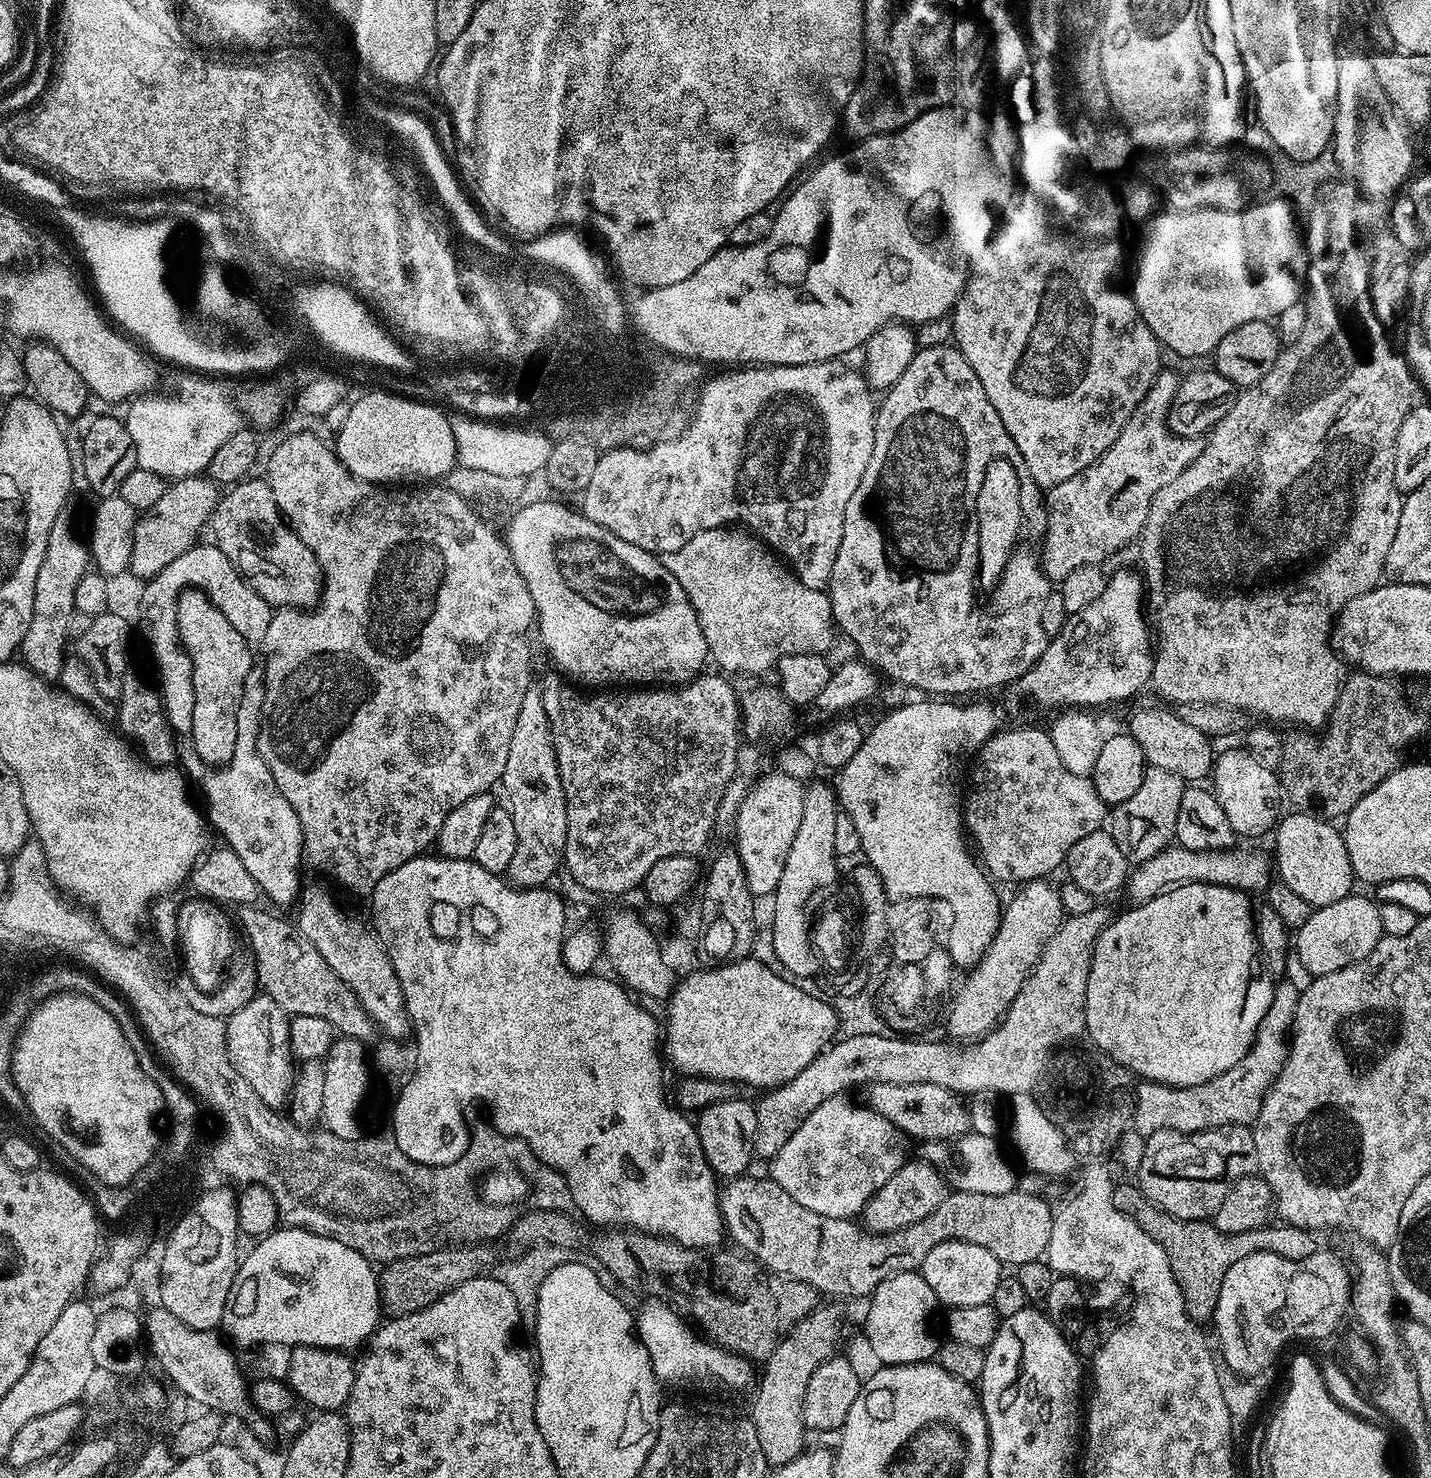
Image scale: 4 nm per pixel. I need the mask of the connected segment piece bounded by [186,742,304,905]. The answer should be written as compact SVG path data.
M254 742L248 744L248 760L240 759L232 759L222 770L210 764L196 764L192 771L187 771L187 779L195 787L197 784L204 795L207 823L215 831L217 828L224 835L223 843L242 858L261 893L276 904L295 905L302 887L300 864L304 860L304 835L298 814L282 798L282 790L278 790Z

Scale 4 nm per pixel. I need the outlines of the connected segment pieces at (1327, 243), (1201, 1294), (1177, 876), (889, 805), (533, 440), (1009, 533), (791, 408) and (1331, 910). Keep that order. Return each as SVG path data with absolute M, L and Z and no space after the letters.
M1325 179L1321 183L1314 194L1314 206L1310 206L1306 214L1306 327L1302 335L1298 342L1281 347L1274 366L1270 366L1262 382L1243 389L1233 399L1226 418L1219 420L1207 433L1202 454L1198 454L1174 482L1162 486L1162 490L1154 494L1144 542L1144 562L1138 567L1146 589L1146 616L1154 631L1151 687L1156 687L1176 706L1221 704L1277 725L1296 724L1292 726L1300 730L1320 730L1327 725L1346 679L1346 665L1333 652L1330 643L1336 617L1346 602L1375 588L1385 575L1384 563L1394 543L1394 534L1398 534L1398 518L1402 518L1404 505L1394 482L1394 450L1398 430L1402 430L1402 418L1414 407L1414 373L1408 366L1405 349L1392 341L1400 316L1390 305L1379 308L1372 301L1382 299L1388 288L1395 286L1406 253L1392 229L1389 209L1385 205L1383 208L1379 199L1365 196L1347 179L1339 179Z
M1135 1183L1115 1185L1114 1206L1118 1206L1118 1210L1126 1214L1126 1218L1138 1222L1138 1226L1142 1226L1142 1230L1146 1230L1146 1234L1150 1234L1150 1238L1154 1238L1154 1242L1158 1242L1162 1250L1166 1250L1170 1270L1174 1270L1174 1278L1182 1290L1184 1310L1191 1320L1197 1322L1211 1321L1215 1317L1222 1278L1226 1270L1230 1270L1230 1266L1238 1262L1238 1258L1246 1258L1246 1254L1255 1252L1269 1252L1282 1258L1301 1260L1310 1258L1310 1254L1318 1250L1317 1233L1293 1224L1276 1222L1242 1234L1222 1234L1222 1230L1218 1230L1215 1223L1208 1220L1179 1220L1147 1200L1144 1191Z
M1240 842L1230 848L1222 850L1186 850L1179 846L1169 846L1154 854L1154 858L1146 858L1146 862L1135 865L1128 873L1126 893L1136 904L1145 904L1150 898L1158 898L1158 894L1169 892L1178 884L1221 884L1227 888L1239 888L1242 892L1249 894L1267 893L1274 882L1274 856L1271 851L1263 852L1260 848L1251 848L1251 843Z
M916 698L913 704L904 704L901 708L896 708L893 712L888 712L876 725L867 729L862 746L858 748L858 754L846 762L846 766L835 773L834 787L836 789L836 799L840 802L843 815L854 818L854 826L858 829L858 838L862 838L862 846L868 849L868 857L874 862L875 868L884 871L884 876L892 892L907 894L908 892L936 892L946 894L948 899L953 900L957 905L957 928L954 933L954 952L952 962L957 969L971 970L975 968L977 962L986 954L990 942L994 942L994 934L1000 925L1002 915L1002 900L996 897L993 881L986 875L985 869L978 863L977 857L970 851L966 843L966 832L962 827L962 796L956 793L956 779L960 776L960 771L964 768L964 760L971 761L976 753L980 751L983 744L1001 731L1000 712L992 704L964 704L968 702L953 702L948 698Z
M460 418L451 421L456 458L461 469L469 472L485 472L530 478L535 472L543 473L548 466L553 441L547 435L527 432L524 428L499 428L496 422L479 418Z
M992 464L988 471L988 484L984 492L978 492L980 498L980 531L979 531L979 570L977 581L981 589L992 590L1010 560L1012 551L1017 547L1018 536L1022 534L1019 527L1021 500L1016 500L1016 476L1008 464Z
M843 359L823 360L813 364L778 364L775 366L744 366L739 370L728 370L725 376L716 376L707 381L699 389L694 401L694 415L691 417L690 433L692 444L674 444L663 442L652 448L614 448L601 455L598 466L594 466L594 475L589 485L583 490L582 511L598 526L610 530L622 542L630 542L642 550L653 554L677 552L702 530L722 528L725 526L743 525L763 540L769 549L775 550L796 573L802 586L810 586L810 590L825 591L834 574L834 558L838 558L838 546L842 542L844 515L850 498L854 498L854 490L858 490L858 482L862 482L862 474L866 474L866 466L874 450L874 430L876 429L877 405L872 404L873 389L867 379Z
M1353 894L1342 898L1342 902L1330 902L1330 906L1322 906L1312 911L1310 918L1302 922L1300 928L1294 932L1294 956L1300 959L1300 964L1309 973L1309 977L1334 974L1334 970L1342 970L1370 954L1378 946L1380 937L1384 935L1382 930L1382 918L1380 917L1380 904L1375 899L1367 900L1364 896Z

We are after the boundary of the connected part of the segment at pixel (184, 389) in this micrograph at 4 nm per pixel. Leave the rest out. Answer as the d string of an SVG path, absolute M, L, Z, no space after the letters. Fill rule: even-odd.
M189 373L178 377L174 394L154 392L133 399L125 420L134 442L137 467L150 470L165 480L203 473L223 442L242 424L239 407L215 379Z

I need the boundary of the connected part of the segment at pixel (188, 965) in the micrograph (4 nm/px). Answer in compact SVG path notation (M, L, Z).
M191 897L192 900L182 902L177 912L177 938L178 950L182 952L185 972L190 974L193 982L200 990L214 991L221 984L224 971L229 969L231 962L235 961L236 946L234 944L233 919L228 918L227 912L215 901L203 897Z

